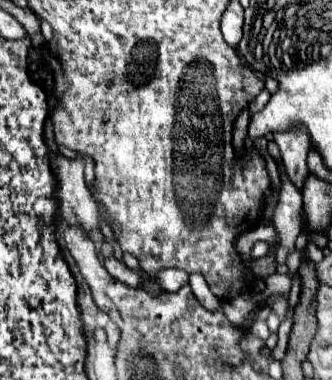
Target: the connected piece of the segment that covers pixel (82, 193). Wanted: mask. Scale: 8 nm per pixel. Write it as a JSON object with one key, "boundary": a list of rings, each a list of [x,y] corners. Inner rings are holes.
{"boundary":[[[50,152],[50,160],[52,171],[56,172],[56,178],[60,180],[56,198],[58,198],[64,222],[74,222],[74,224],[82,222],[82,228],[86,232],[90,232],[92,228],[100,228],[98,206],[96,206],[96,202],[94,202],[94,198],[92,198],[92,194],[90,194],[85,181],[84,162],[82,162],[82,158],[68,158],[68,156],[60,154],[60,152]]]}

